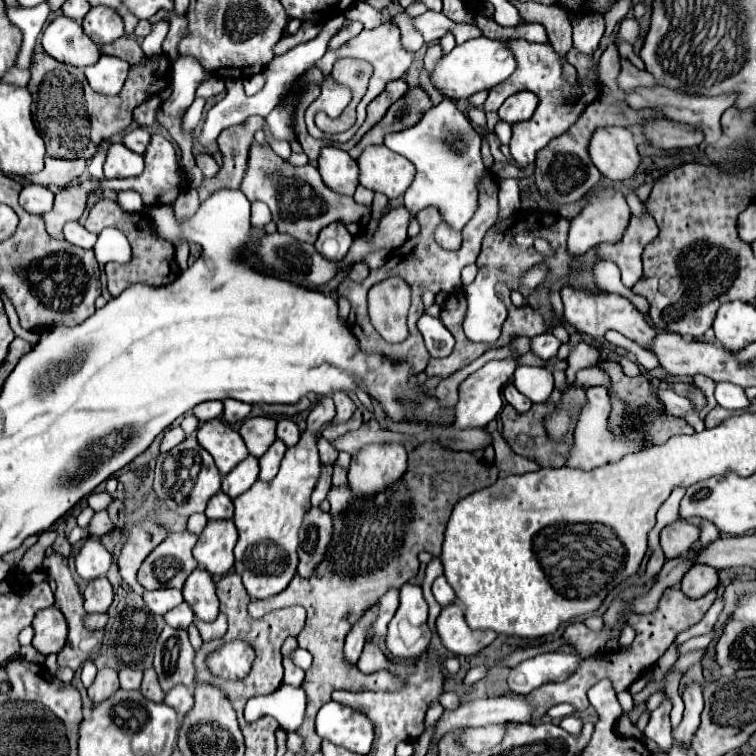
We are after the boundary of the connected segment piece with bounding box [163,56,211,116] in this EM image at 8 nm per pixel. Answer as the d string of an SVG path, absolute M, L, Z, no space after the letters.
M179 56L173 64L173 74L171 74L171 98L165 102L163 110L171 116L181 114L185 108L191 106L195 100L195 92L203 80L211 76L209 70L205 70L197 58L193 56Z

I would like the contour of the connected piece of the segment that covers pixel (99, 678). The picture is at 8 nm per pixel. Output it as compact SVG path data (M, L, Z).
M101 668L93 680L93 684L87 688L87 694L93 702L103 702L105 698L109 698L109 694L113 694L119 688L119 678L117 672L113 672L113 668Z

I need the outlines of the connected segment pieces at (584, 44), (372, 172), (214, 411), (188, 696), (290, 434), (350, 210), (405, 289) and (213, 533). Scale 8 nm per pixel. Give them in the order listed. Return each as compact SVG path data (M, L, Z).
M569 12L569 20L573 24L573 44L577 48L579 54L591 56L597 46L599 40L605 32L605 20L601 14L585 14L585 16L573 16Z
M369 146L357 160L359 182L387 198L399 198L415 178L415 166L387 146Z
M201 402L201 406L197 406L193 410L193 414L199 418L199 422L205 420L213 420L213 418L221 418L223 414L223 402Z
M175 686L165 696L165 704L171 706L179 716L185 716L193 708L193 692L187 686Z
M281 418L277 422L277 438L283 440L285 446L289 446L289 448L295 446L299 442L299 428L297 428L297 424L293 420L289 420L289 418Z
M251 146L249 164L241 182L241 192L249 198L249 202L259 200L269 206L279 232L291 234L293 238L309 244L313 244L319 232L331 222L341 222L345 226L357 224L359 232L363 232L369 222L369 208L357 204L351 196L343 196L329 190L323 184L315 166L291 166L287 160L281 160L271 148L261 150L259 146Z
M387 278L369 290L371 324L387 342L403 342L407 338L407 324L405 324L407 310L409 310L409 286L405 280Z
M211 520L199 534L193 556L209 574L225 576L233 568L237 530L231 520Z

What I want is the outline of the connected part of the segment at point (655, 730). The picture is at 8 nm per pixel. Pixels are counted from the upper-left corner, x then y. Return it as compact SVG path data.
M665 698L657 710L653 710L651 720L645 728L645 736L651 738L657 746L659 752L667 752L673 746L673 736L671 736L671 722L669 722L669 712L671 712L671 700Z

